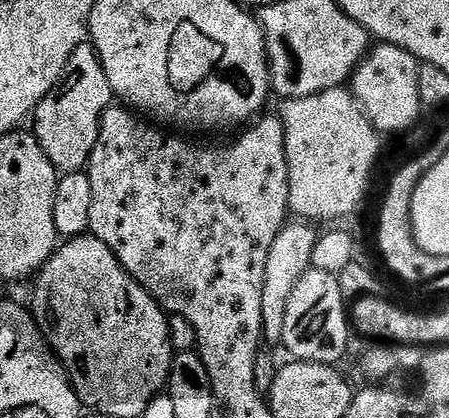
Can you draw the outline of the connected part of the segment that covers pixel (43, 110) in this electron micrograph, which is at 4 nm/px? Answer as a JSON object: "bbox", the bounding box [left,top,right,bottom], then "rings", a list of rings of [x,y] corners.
{"bbox":[35,43,114,174],"rings":[[[92,43],[75,47],[57,84],[35,110],[37,142],[58,171],[62,174],[75,173],[88,166],[99,139],[101,116],[114,101],[113,88],[111,83],[107,83],[107,71],[103,71],[97,48]]]}

